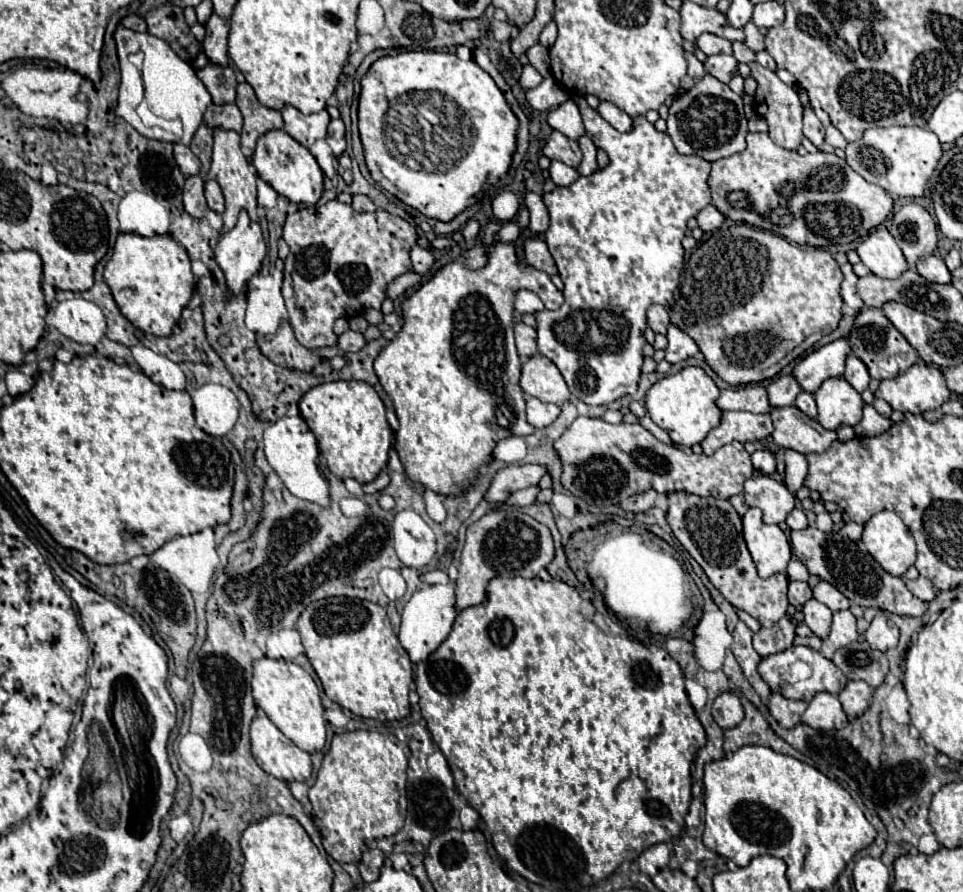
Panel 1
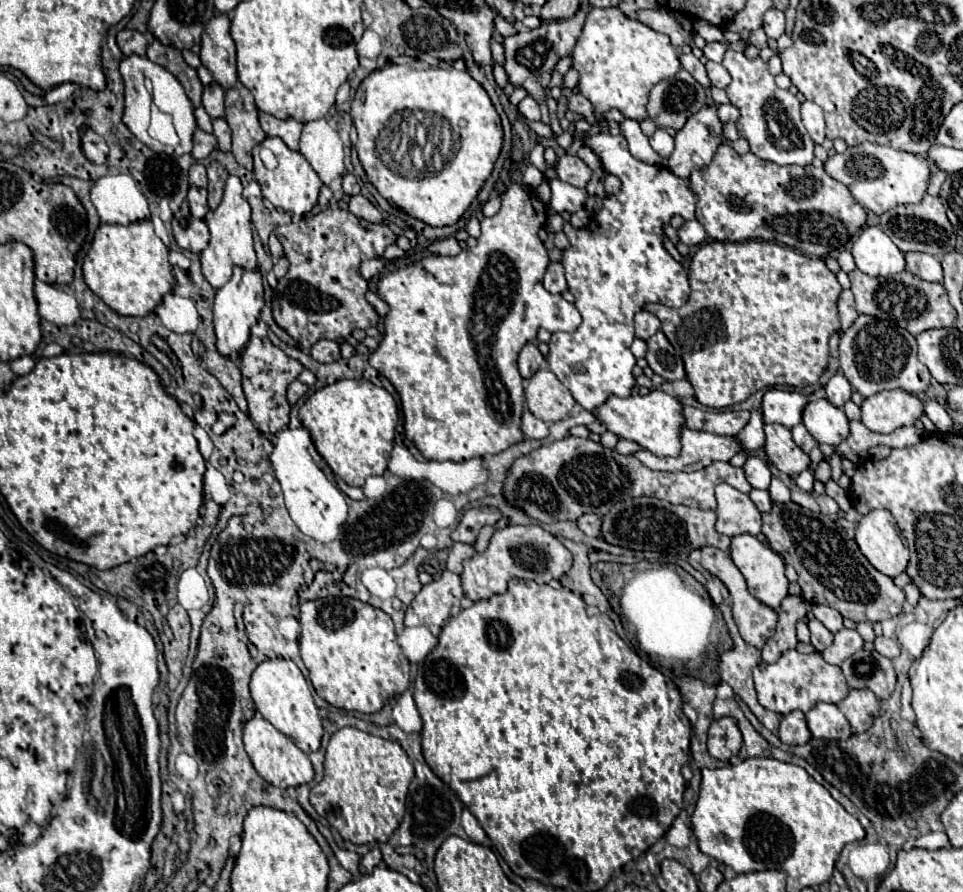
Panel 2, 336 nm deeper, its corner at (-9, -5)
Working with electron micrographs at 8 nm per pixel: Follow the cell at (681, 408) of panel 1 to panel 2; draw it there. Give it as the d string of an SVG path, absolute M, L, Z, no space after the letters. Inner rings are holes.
M652 389L648 395L630 395L630 397L616 397L610 395L606 403L602 403L594 417L618 439L628 439L638 443L642 449L658 455L658 457L676 457L680 453L680 433L682 433L682 405L660 389Z

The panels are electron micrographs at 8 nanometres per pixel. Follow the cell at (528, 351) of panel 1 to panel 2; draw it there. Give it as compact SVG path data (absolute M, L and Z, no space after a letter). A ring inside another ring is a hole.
M534 341L526 343L522 347L522 351L518 353L518 371L520 371L520 375L524 379L530 379L540 369L542 363L544 363L544 359L542 359L542 355L540 355L540 351L538 351Z

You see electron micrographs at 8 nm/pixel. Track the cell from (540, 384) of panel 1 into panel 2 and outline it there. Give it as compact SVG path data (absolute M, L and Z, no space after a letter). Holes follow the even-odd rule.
M550 369L536 371L526 381L524 395L532 415L542 419L544 423L566 419L576 403L570 391L556 379L556 375Z

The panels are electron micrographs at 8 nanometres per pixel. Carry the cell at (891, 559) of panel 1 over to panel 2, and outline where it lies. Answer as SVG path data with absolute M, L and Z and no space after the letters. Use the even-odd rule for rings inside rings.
M874 509L864 515L856 527L854 541L880 573L896 577L906 569L908 547L902 543L898 525L890 511Z

